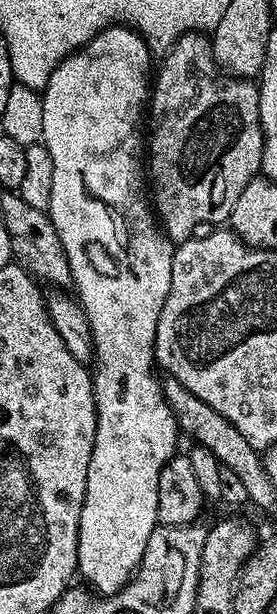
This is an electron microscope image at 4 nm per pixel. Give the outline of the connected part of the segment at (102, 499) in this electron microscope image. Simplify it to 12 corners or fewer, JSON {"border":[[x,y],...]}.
{"border":[[99,31],[42,92],[48,218],[92,330],[76,562],[135,572],[176,414],[153,52]]}

